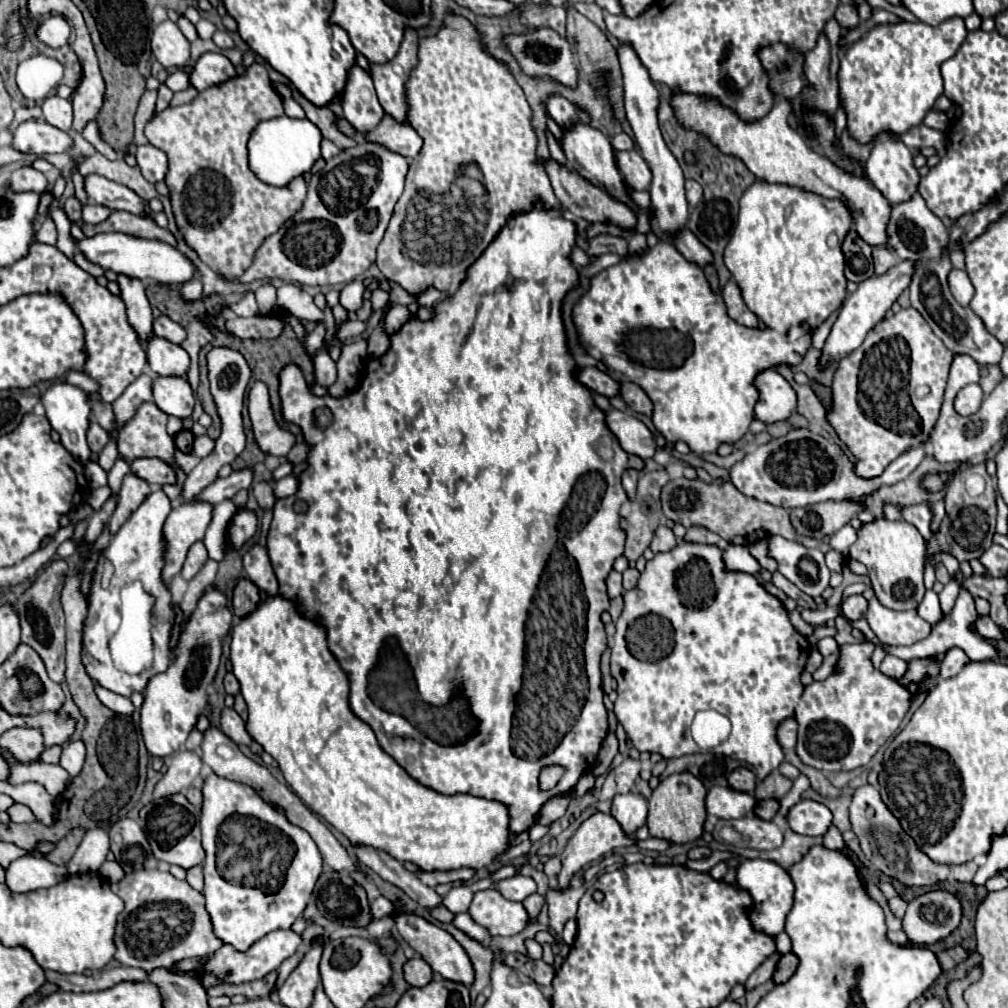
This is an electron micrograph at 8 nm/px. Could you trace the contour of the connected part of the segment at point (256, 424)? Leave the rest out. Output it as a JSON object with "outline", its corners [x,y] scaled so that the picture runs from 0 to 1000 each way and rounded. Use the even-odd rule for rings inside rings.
{"outline":[[[255,378],[247,388],[247,414],[251,420],[253,439],[263,451],[285,451],[293,441],[291,430],[279,426],[271,414],[265,382]]]}

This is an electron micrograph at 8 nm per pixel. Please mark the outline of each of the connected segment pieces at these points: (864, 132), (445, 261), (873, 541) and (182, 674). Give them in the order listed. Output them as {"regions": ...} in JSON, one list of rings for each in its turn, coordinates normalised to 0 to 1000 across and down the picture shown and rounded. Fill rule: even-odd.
{"regions":[[[[943,17],[936,21],[930,27],[924,27],[920,23],[902,23],[894,21],[890,25],[872,25],[864,29],[856,39],[852,39],[848,45],[840,47],[836,53],[836,59],[832,61],[832,102],[838,108],[840,114],[840,130],[842,134],[852,142],[864,142],[874,132],[882,132],[884,136],[892,138],[898,130],[902,130],[908,124],[914,124],[920,110],[926,108],[928,100],[936,94],[936,78],[934,78],[934,63],[943,59],[953,43],[957,41],[959,29],[953,17]]],[[[443,13],[441,19],[439,19],[439,25],[434,31],[434,35],[422,37],[422,39],[416,41],[414,64],[408,68],[408,74],[406,74],[406,78],[402,82],[402,100],[404,100],[404,106],[406,106],[404,120],[418,134],[420,146],[418,146],[418,150],[414,152],[414,156],[406,164],[406,172],[404,172],[404,178],[402,178],[402,189],[400,189],[398,197],[392,203],[392,211],[390,211],[390,215],[386,219],[386,225],[382,229],[382,235],[376,241],[376,245],[374,245],[374,263],[376,263],[378,271],[386,279],[398,283],[404,291],[410,291],[410,293],[416,291],[416,289],[420,289],[420,287],[424,287],[424,285],[432,285],[432,287],[436,287],[439,291],[445,291],[447,285],[449,285],[449,281],[453,281],[453,279],[459,277],[459,271],[463,269],[463,265],[491,237],[493,229],[501,223],[501,217],[505,213],[525,209],[525,205],[529,205],[529,199],[531,197],[537,197],[541,201],[541,205],[553,205],[555,203],[553,201],[553,195],[549,193],[549,186],[545,182],[545,176],[543,176],[541,168],[533,162],[533,152],[531,152],[531,148],[533,148],[533,136],[531,136],[531,130],[527,126],[527,108],[525,108],[525,104],[521,100],[521,94],[519,94],[517,86],[513,84],[513,80],[511,80],[507,68],[503,66],[503,63],[491,59],[489,55],[485,55],[483,49],[479,47],[477,39],[479,39],[477,33],[473,31],[473,27],[465,19],[461,19],[457,15],[451,15],[451,13]],[[453,170],[457,170],[457,174],[461,178],[453,178],[453,174],[451,174]]],[[[868,515],[868,519],[856,521],[856,525],[850,529],[850,537],[844,541],[844,555],[854,557],[860,563],[868,590],[874,600],[888,606],[900,606],[910,604],[910,600],[916,596],[918,535],[908,521],[882,515]]],[[[207,582],[197,592],[189,612],[184,618],[180,618],[178,636],[174,640],[174,652],[170,654],[168,664],[164,668],[152,670],[142,686],[144,695],[138,703],[138,721],[144,733],[144,741],[150,749],[166,751],[174,747],[193,721],[199,705],[205,701],[205,684],[213,676],[221,646],[221,634],[225,632],[229,620],[231,606],[225,590],[215,582]]]]}

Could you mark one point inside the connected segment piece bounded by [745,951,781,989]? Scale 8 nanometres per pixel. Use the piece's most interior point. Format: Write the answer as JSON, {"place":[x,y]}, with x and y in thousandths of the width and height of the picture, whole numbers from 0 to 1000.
{"place":[759,963]}

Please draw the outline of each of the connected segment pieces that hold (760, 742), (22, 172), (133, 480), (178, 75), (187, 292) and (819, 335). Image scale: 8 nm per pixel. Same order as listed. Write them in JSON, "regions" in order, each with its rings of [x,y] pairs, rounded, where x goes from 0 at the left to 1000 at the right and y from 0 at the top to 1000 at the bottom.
{"regions":[[[[678,539],[662,549],[652,549],[642,557],[632,584],[620,586],[618,592],[620,602],[610,618],[612,628],[606,642],[606,670],[612,674],[614,688],[608,705],[628,741],[654,747],[660,753],[691,747],[684,727],[688,709],[693,703],[709,703],[725,715],[725,729],[713,745],[745,757],[757,775],[777,755],[769,727],[777,713],[787,711],[789,697],[797,688],[793,670],[803,652],[803,638],[785,620],[777,598],[761,588],[747,570],[719,568],[713,543],[691,539]]],[[[23,166],[23,168],[17,168],[11,178],[9,178],[9,184],[13,189],[35,189],[35,191],[43,191],[45,186],[47,186],[47,178],[41,170],[33,168],[33,166]]],[[[126,469],[122,473],[122,479],[120,479],[120,487],[118,487],[118,493],[116,493],[116,503],[108,515],[108,527],[110,531],[116,529],[116,525],[128,515],[128,511],[144,497],[144,493],[150,489],[150,483],[138,475],[136,471],[132,469]]],[[[174,70],[174,72],[170,72],[170,74],[166,76],[164,84],[166,84],[170,90],[182,90],[182,88],[186,88],[186,86],[189,84],[188,72],[186,72],[186,70]]],[[[191,277],[191,281],[184,281],[184,285],[176,285],[180,289],[180,293],[186,297],[186,299],[193,299],[199,295],[199,279],[197,277]]],[[[836,303],[830,307],[827,311],[823,313],[823,314],[817,318],[813,324],[809,327],[806,335],[806,345],[810,346],[815,346],[816,342],[824,328],[824,324],[826,323],[826,320],[828,320],[830,316],[830,313],[832,313],[832,309],[834,309]]]]}

